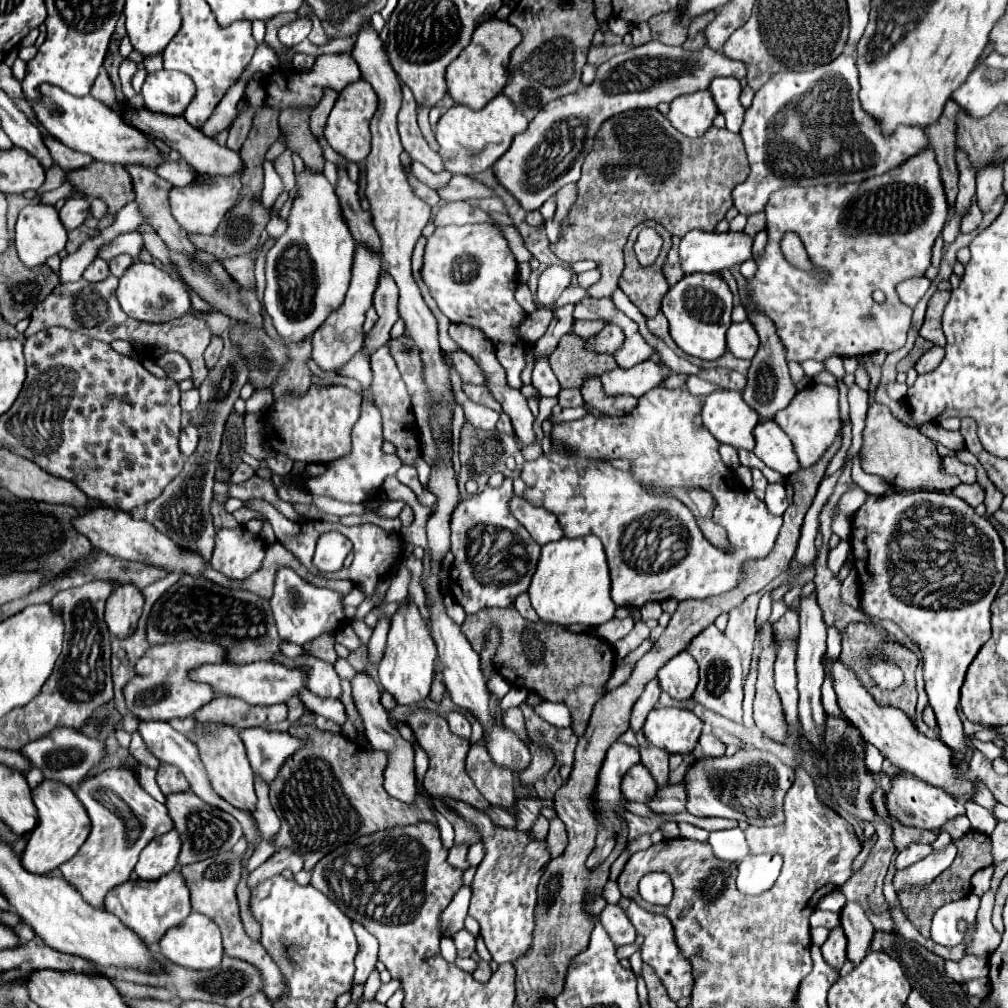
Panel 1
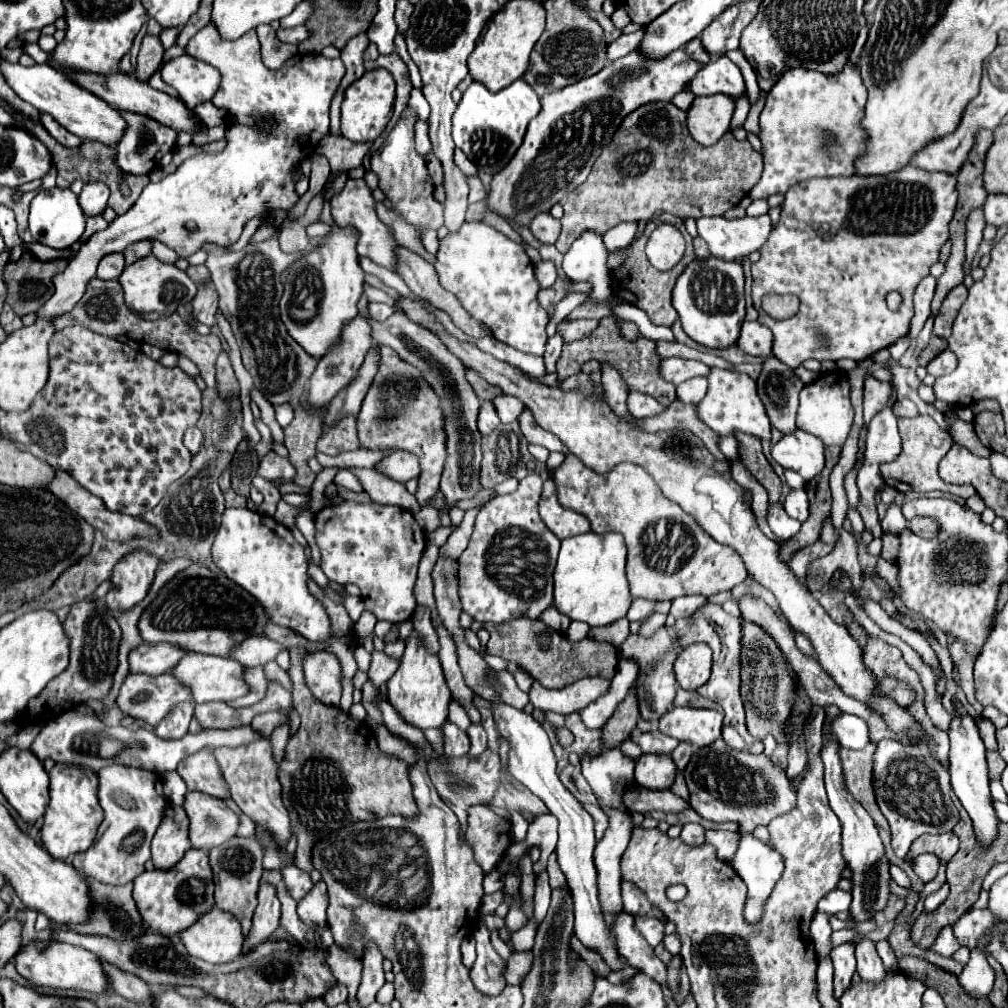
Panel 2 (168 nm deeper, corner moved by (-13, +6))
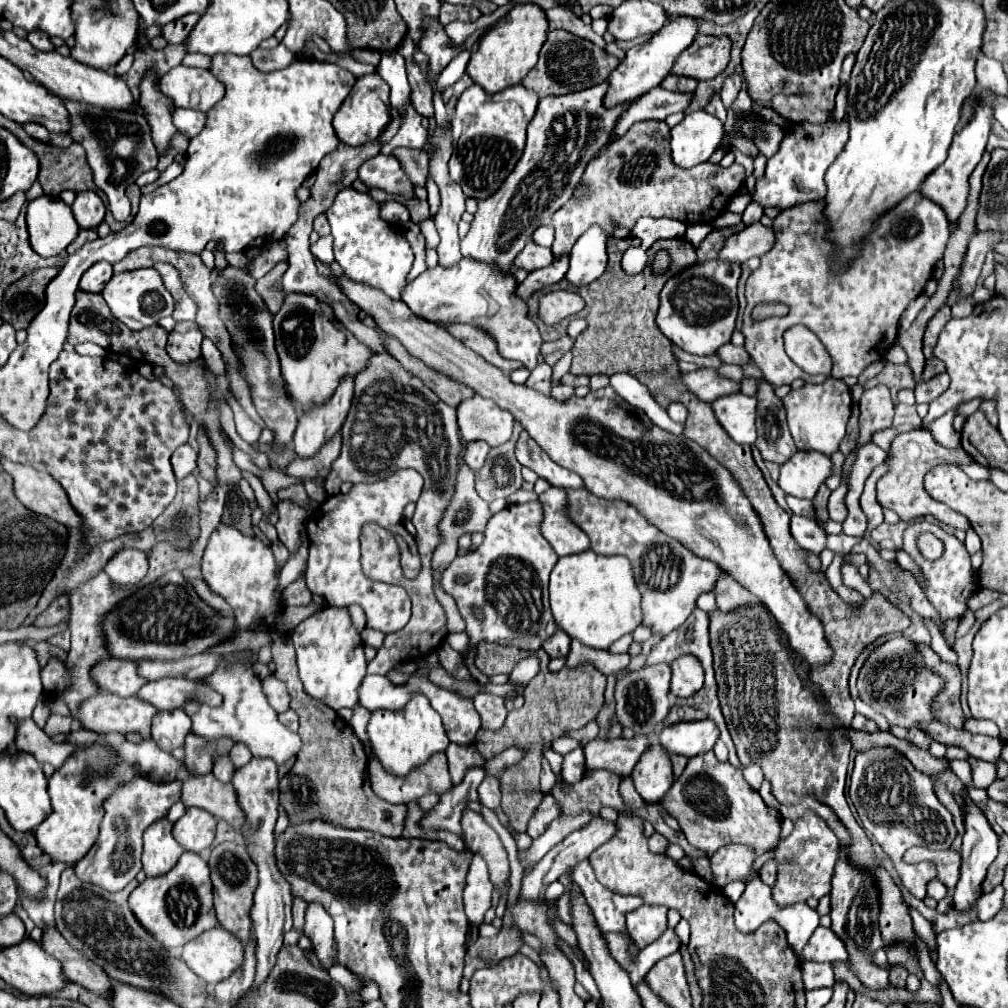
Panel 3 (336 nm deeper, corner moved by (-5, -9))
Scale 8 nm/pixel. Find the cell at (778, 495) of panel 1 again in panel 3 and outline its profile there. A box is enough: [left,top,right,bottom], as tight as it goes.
[791,514,825,554]

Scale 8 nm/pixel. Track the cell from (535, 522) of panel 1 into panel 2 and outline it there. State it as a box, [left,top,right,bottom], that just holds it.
[539,479,591,539]

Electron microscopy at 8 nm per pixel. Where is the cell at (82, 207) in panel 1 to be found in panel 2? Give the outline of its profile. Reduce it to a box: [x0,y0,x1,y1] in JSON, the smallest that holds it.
[79,181,109,217]

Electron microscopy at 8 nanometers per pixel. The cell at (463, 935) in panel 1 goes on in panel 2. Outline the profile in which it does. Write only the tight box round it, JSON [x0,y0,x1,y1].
[471,923,507,997]

